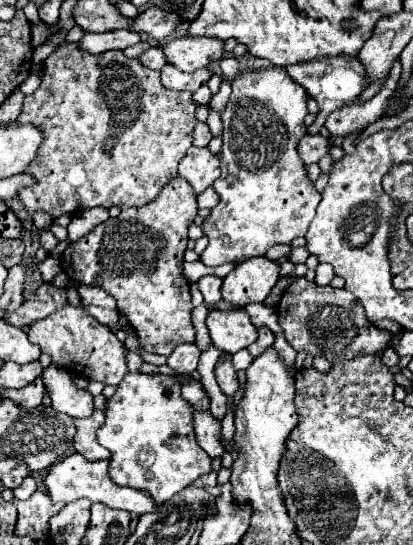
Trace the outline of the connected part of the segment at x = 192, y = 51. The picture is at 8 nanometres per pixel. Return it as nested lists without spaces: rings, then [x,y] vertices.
[[[177,37],[161,45],[167,63],[181,71],[217,67],[223,55],[223,41],[211,37]]]

